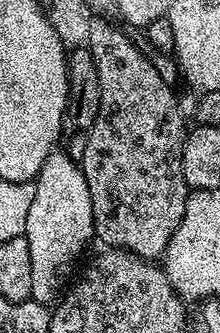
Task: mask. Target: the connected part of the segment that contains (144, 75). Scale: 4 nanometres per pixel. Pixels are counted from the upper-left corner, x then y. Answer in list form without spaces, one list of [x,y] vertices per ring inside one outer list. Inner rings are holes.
[[[95,18],[89,29],[89,38],[85,45],[93,54],[93,62],[97,62],[97,78],[101,82],[101,106],[95,119],[95,125],[86,133],[87,141],[83,144],[83,160],[81,167],[85,174],[85,186],[89,186],[89,194],[93,202],[93,222],[95,223],[95,236],[104,240],[104,245],[113,248],[124,248],[126,252],[132,252],[143,257],[144,260],[158,261],[166,252],[177,226],[181,226],[181,218],[185,214],[189,189],[185,182],[185,170],[183,169],[183,142],[185,139],[185,127],[183,128],[183,112],[179,109],[179,100],[175,97],[176,89],[157,74],[156,67],[145,58],[141,50],[132,42],[130,35],[122,32],[115,24],[107,20]]]

